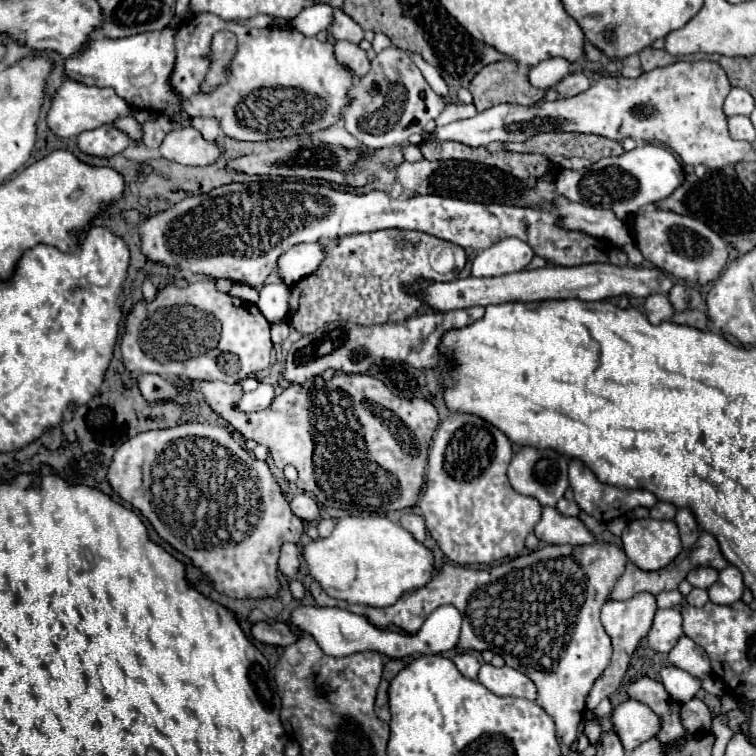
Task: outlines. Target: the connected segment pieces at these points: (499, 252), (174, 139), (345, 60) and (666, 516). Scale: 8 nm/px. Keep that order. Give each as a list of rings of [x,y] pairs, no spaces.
[[[504,238],[472,258],[472,276],[502,276],[520,272],[534,258],[532,248],[518,238]]]
[[[192,126],[168,132],[158,150],[164,158],[190,166],[212,164],[222,154],[214,142],[204,140]]]
[[[334,42],[334,56],[338,64],[348,68],[354,78],[362,78],[370,70],[370,60],[366,58],[366,52],[358,44],[350,42]]]
[[[658,502],[654,508],[650,508],[650,516],[656,520],[672,520],[676,514],[676,506],[670,502]]]

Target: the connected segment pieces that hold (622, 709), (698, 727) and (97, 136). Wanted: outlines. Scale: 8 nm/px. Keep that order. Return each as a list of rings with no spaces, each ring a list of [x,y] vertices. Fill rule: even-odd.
[[[626,700],[612,712],[612,728],[618,734],[626,754],[658,732],[658,716],[638,700]]]
[[[694,698],[682,704],[682,722],[686,724],[686,728],[690,728],[690,732],[704,732],[704,730],[708,732],[712,714],[702,700]]]
[[[112,124],[82,132],[78,136],[80,152],[90,154],[90,156],[98,156],[98,158],[120,154],[126,146],[130,146],[130,138],[124,132],[112,128]]]

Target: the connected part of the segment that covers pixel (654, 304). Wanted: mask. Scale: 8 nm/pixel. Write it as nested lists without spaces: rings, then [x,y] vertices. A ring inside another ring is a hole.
[[[666,294],[648,296],[644,308],[646,308],[646,316],[648,316],[648,320],[652,324],[660,324],[664,320],[670,320],[672,314],[674,314],[674,308],[672,308],[672,304],[670,304]]]

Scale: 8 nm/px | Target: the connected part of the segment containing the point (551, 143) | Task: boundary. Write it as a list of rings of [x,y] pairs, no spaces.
[[[546,132],[528,138],[526,142],[504,142],[504,150],[510,152],[532,152],[552,156],[566,156],[566,158],[586,158],[590,162],[598,162],[606,156],[620,156],[624,148],[620,142],[606,140],[602,136],[592,134],[578,134],[578,132]]]

